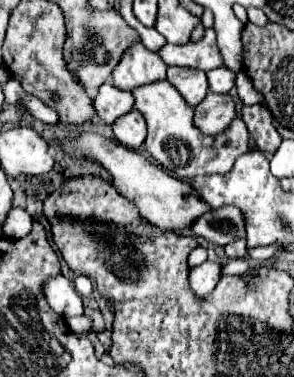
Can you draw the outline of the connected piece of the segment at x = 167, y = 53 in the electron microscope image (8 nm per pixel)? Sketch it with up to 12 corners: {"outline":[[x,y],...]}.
{"outline":[[216,32],[184,46],[164,44],[156,54],[168,66],[224,66]]}

